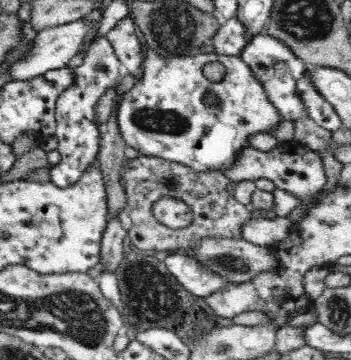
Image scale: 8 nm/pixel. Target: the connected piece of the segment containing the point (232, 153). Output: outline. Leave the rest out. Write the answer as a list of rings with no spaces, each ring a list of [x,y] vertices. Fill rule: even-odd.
[[[151,48],[147,49],[143,56],[144,75],[142,75],[140,79],[130,81],[131,88],[123,95],[123,98],[117,105],[117,124],[123,140],[127,146],[131,146],[136,149],[139,156],[160,157],[162,159],[167,159],[169,162],[181,163],[182,165],[191,167],[194,171],[219,171],[220,173],[223,173],[226,169],[232,169],[232,167],[234,167],[234,163],[237,161],[237,158],[241,155],[241,152],[245,149],[245,147],[251,147],[248,139],[250,139],[252,135],[256,135],[256,133],[270,134],[272,133],[272,129],[274,129],[280,121],[285,120],[282,118],[282,114],[278,114],[276,106],[272,105],[272,102],[268,102],[268,96],[264,94],[264,89],[260,84],[260,81],[256,79],[256,77],[252,74],[250,67],[248,67],[248,64],[246,64],[240,56],[220,55],[216,53],[196,54],[193,56],[168,56],[160,55],[160,53],[152,50]],[[211,61],[218,61],[218,63],[222,63],[226,70],[226,75],[224,75],[222,81],[218,81],[218,83],[208,81],[208,79],[206,79],[203,75],[202,66],[206,63],[210,63]],[[208,92],[212,92],[212,94],[218,98],[218,103],[216,103],[216,105],[208,105],[203,102],[203,97],[205,96],[205,93]]]

